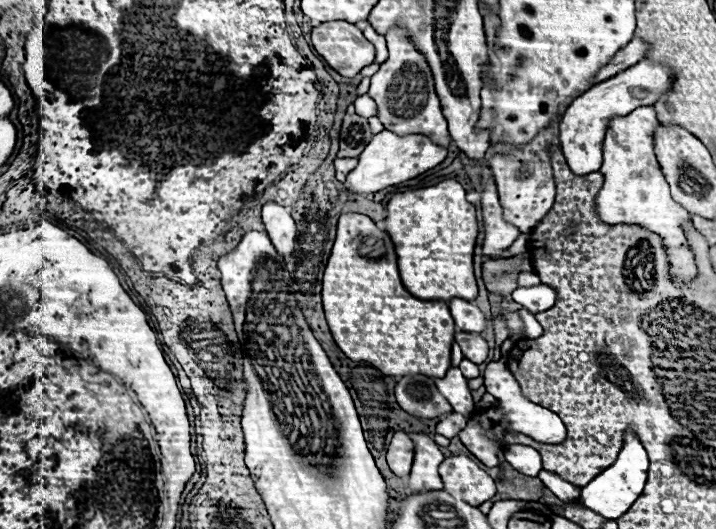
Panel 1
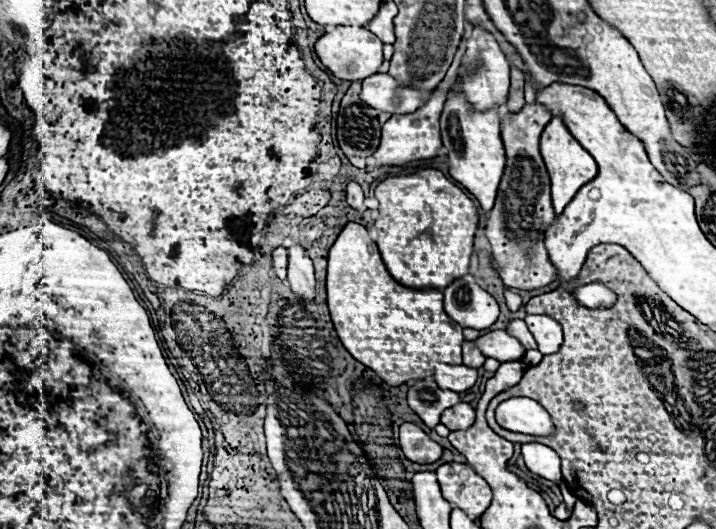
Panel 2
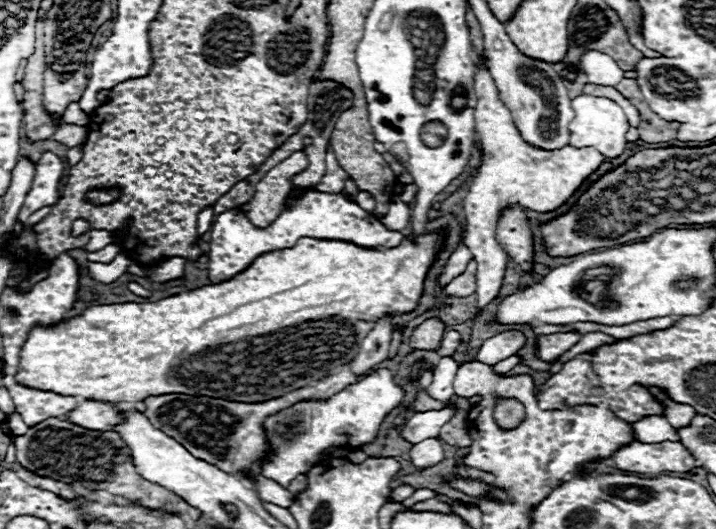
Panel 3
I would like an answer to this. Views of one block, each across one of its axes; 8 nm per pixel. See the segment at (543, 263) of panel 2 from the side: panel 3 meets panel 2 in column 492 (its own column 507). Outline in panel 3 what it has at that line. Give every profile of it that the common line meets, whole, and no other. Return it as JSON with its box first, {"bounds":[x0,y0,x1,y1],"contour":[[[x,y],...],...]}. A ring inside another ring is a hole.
{"bounds":[496,208,534,272],"contour":[[[504,208],[496,222],[496,240],[508,254],[508,260],[518,264],[524,272],[532,272],[534,266],[534,234],[526,208]]]}

